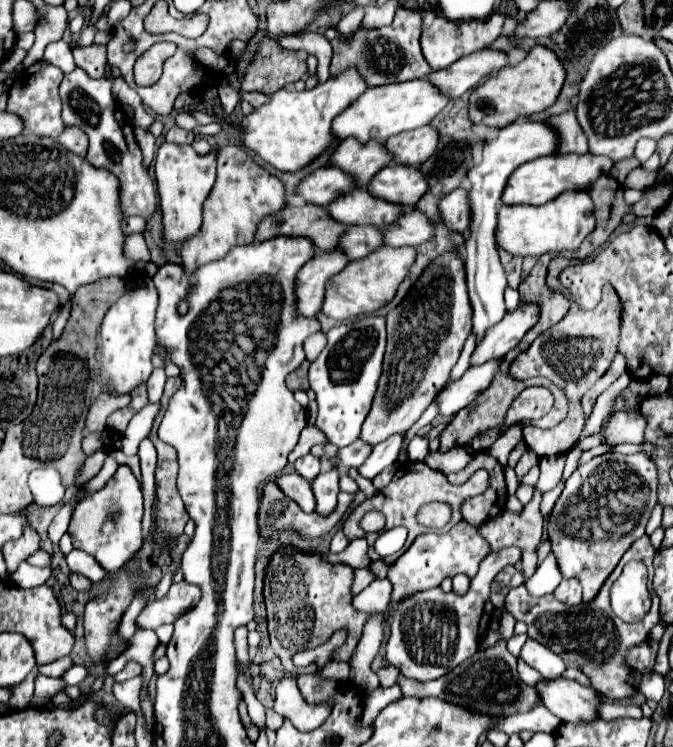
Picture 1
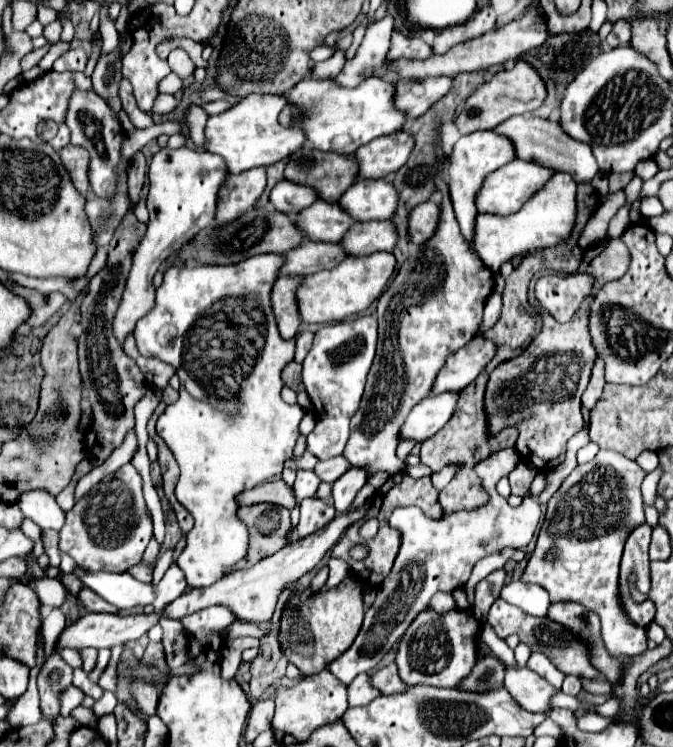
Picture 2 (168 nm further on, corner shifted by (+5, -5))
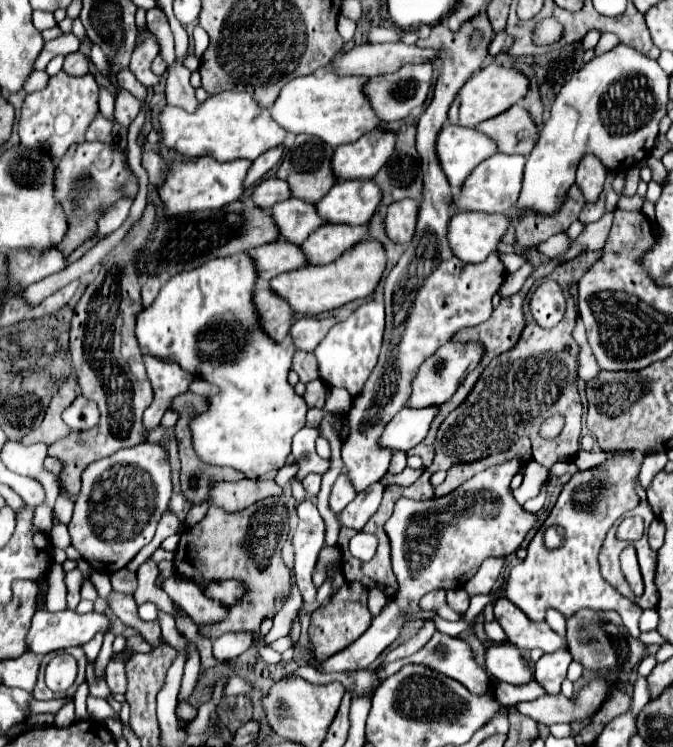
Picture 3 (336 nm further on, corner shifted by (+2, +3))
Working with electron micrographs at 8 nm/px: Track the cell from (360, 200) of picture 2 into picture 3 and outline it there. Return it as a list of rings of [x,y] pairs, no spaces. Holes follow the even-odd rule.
[[[373,179],[337,181],[315,207],[327,223],[363,225],[371,221],[383,199],[381,195],[383,193]]]

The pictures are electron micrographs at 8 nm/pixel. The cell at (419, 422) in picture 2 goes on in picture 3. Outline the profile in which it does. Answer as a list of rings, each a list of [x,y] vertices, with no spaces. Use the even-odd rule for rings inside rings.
[[[429,405],[423,409],[411,407],[401,409],[401,413],[397,413],[393,421],[389,421],[389,425],[385,427],[385,433],[381,435],[381,445],[395,451],[413,449],[417,443],[425,439],[437,413],[439,413],[437,405]]]

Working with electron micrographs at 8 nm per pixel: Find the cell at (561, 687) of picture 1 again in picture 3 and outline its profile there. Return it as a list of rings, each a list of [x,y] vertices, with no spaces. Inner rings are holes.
[[[509,643],[491,645],[491,649],[485,655],[485,669],[491,677],[511,685],[525,685],[533,681],[533,671],[525,655]]]

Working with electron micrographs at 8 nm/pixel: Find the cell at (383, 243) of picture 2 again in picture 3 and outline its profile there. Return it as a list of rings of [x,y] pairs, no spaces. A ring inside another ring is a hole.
[[[333,223],[323,225],[317,229],[317,233],[311,233],[307,241],[303,241],[303,251],[311,265],[325,265],[329,261],[335,261],[357,245],[359,241],[369,237],[369,225],[347,225],[347,223]]]

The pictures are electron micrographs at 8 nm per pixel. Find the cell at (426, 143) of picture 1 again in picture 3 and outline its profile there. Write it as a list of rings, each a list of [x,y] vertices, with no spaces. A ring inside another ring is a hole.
[[[373,129],[367,137],[349,145],[339,145],[333,155],[333,171],[337,179],[373,179],[389,161],[397,143],[397,135],[385,129]]]

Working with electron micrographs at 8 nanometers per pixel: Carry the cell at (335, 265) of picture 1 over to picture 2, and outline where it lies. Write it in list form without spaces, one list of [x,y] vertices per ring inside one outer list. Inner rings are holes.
[[[278,277],[272,287],[272,311],[282,339],[292,339],[300,331],[296,289],[302,277]]]

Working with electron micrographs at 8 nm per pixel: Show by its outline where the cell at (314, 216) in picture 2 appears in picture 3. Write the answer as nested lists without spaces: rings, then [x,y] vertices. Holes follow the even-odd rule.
[[[291,197],[289,201],[273,205],[271,215],[281,237],[297,245],[301,245],[313,231],[325,225],[325,219],[319,217],[315,205],[299,197]]]

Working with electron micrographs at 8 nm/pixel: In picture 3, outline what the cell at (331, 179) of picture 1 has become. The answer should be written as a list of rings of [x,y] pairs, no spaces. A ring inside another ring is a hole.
[[[273,177],[273,179],[265,179],[257,185],[257,189],[253,191],[253,201],[255,205],[263,207],[263,209],[271,209],[275,203],[279,201],[287,201],[291,197],[291,189],[289,183]]]

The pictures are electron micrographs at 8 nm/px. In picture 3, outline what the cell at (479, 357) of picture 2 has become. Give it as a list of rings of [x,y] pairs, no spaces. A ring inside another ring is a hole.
[[[449,341],[443,347],[439,347],[437,353],[421,365],[417,377],[413,379],[413,393],[409,399],[409,407],[425,407],[425,405],[445,403],[459,389],[465,375],[481,363],[483,355],[485,355],[485,347],[479,341],[467,341],[467,343]]]

